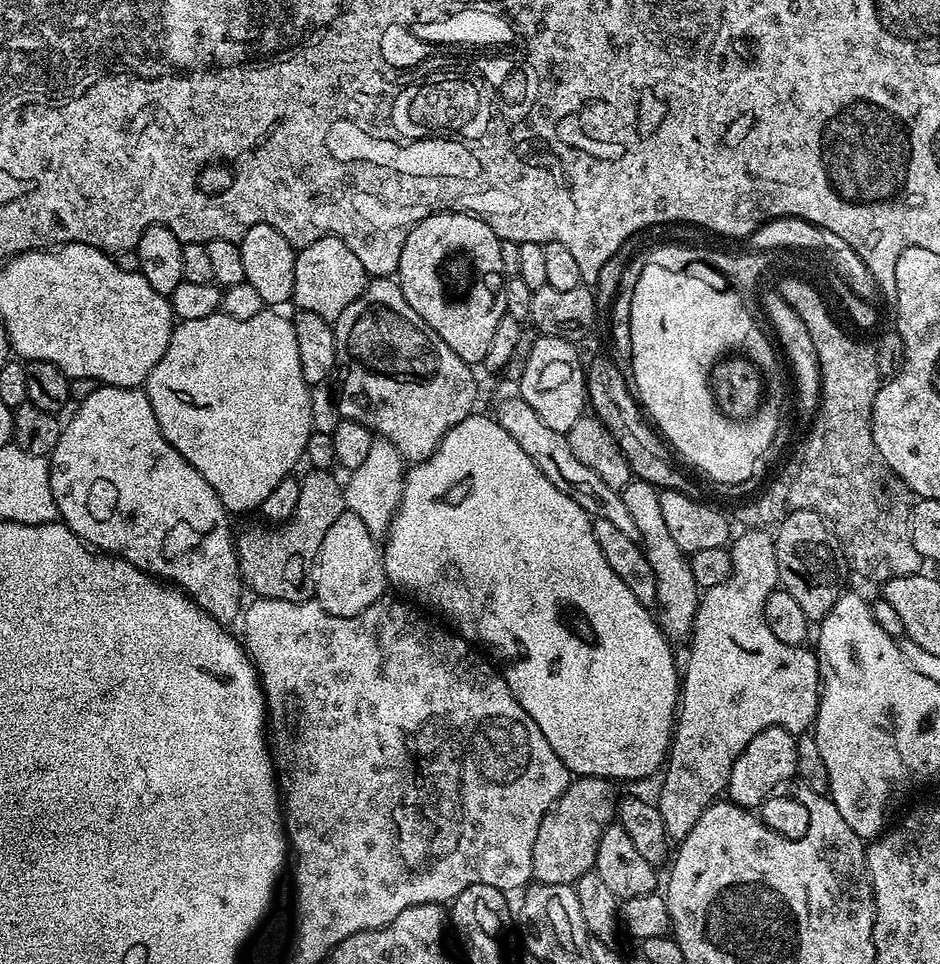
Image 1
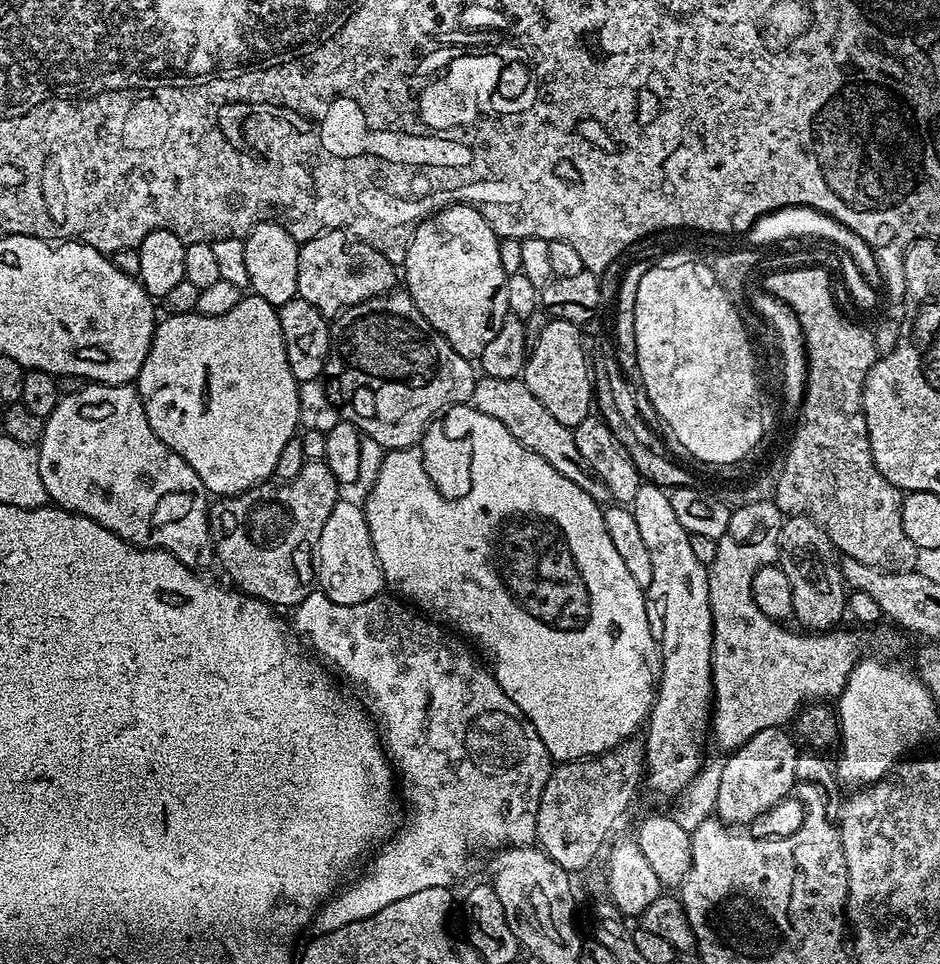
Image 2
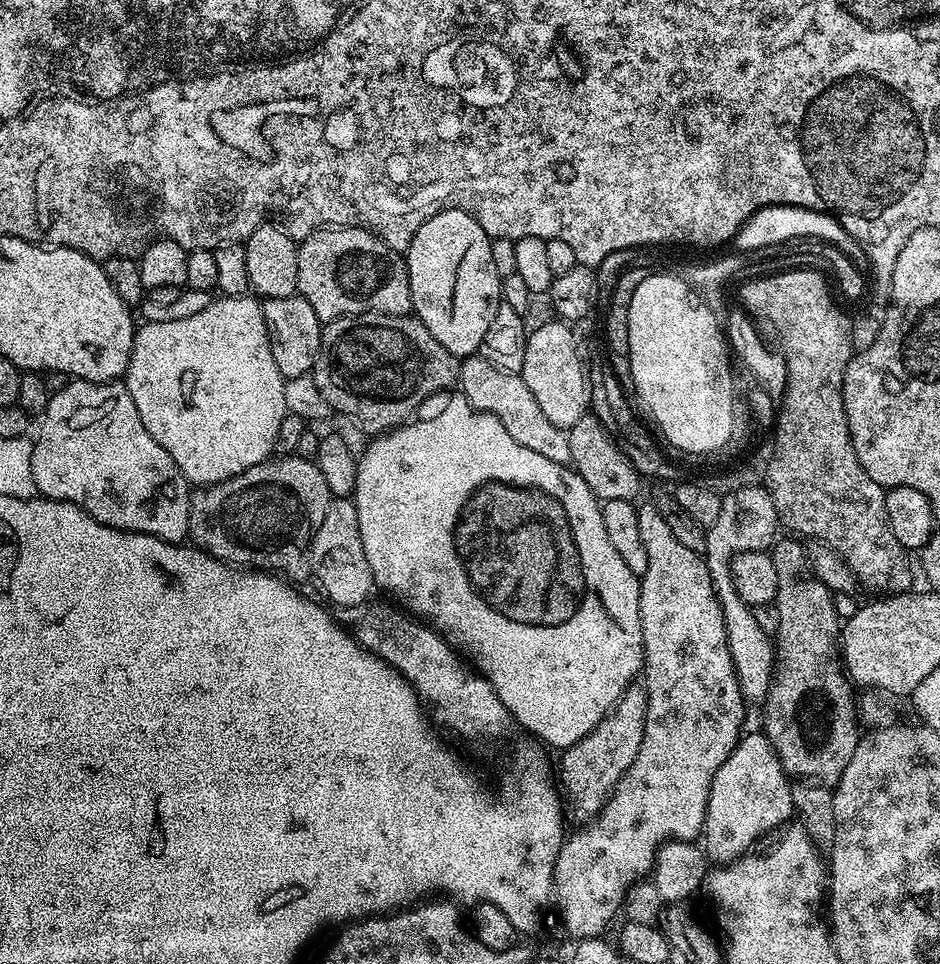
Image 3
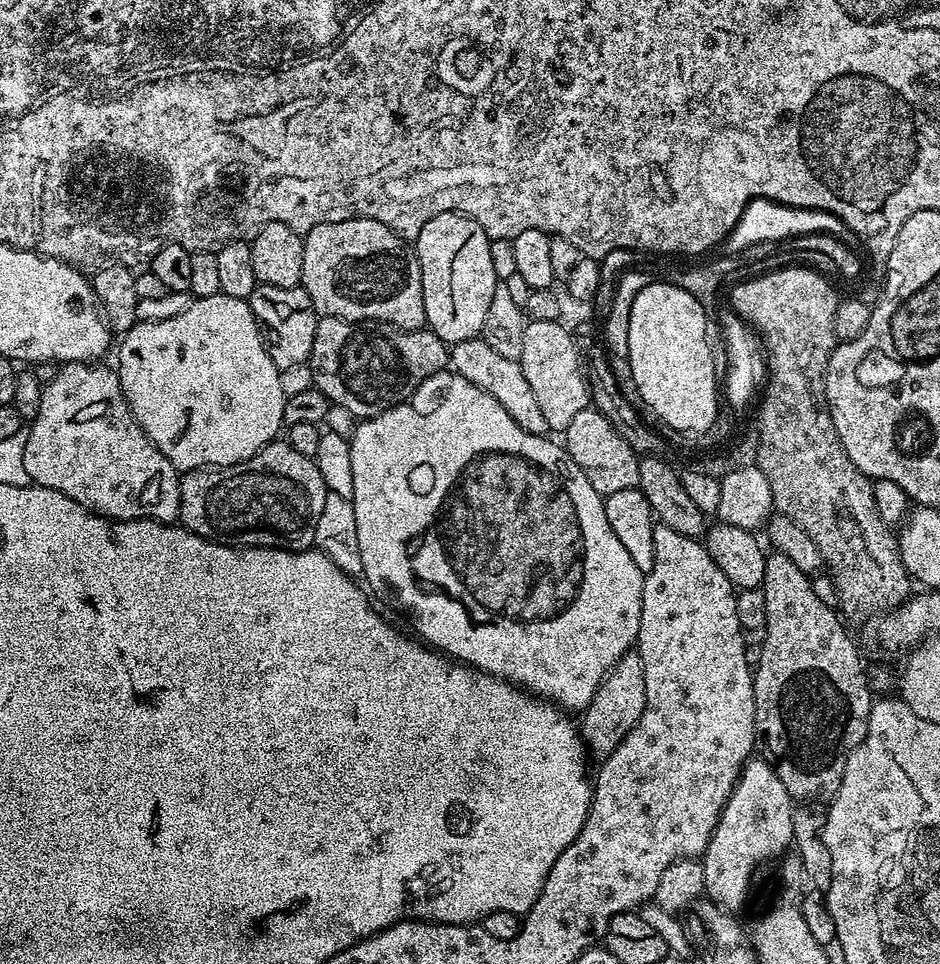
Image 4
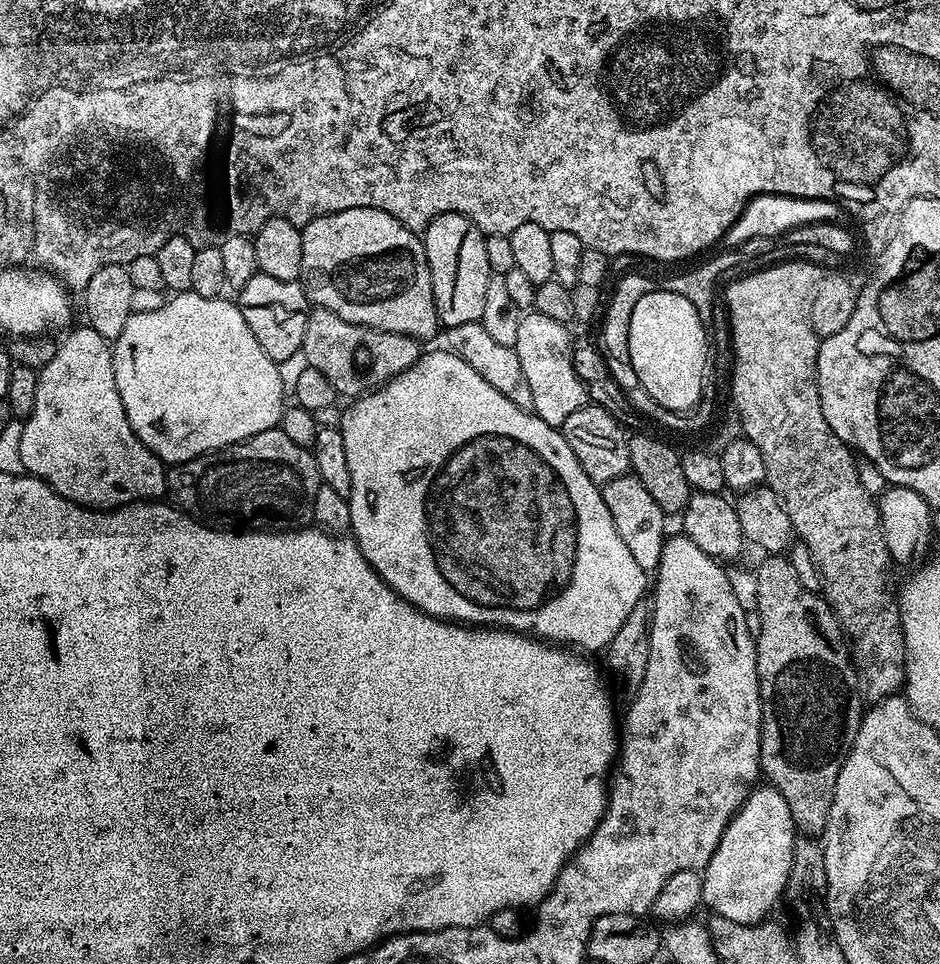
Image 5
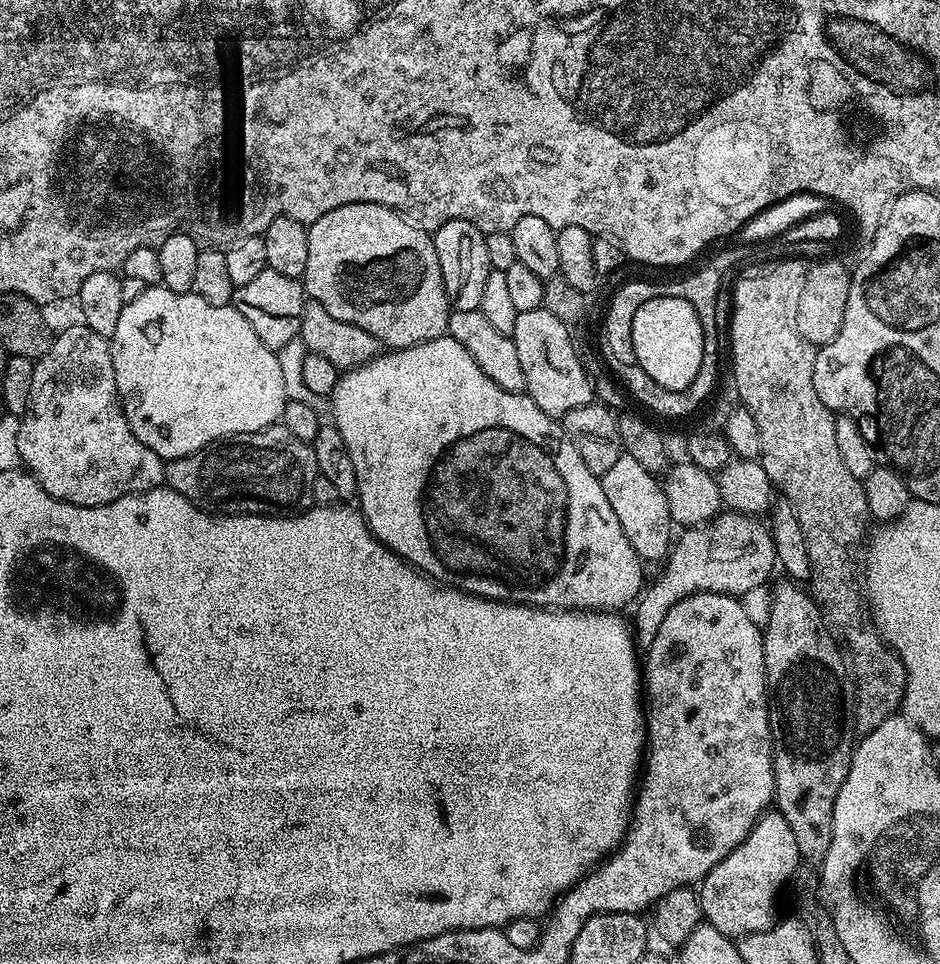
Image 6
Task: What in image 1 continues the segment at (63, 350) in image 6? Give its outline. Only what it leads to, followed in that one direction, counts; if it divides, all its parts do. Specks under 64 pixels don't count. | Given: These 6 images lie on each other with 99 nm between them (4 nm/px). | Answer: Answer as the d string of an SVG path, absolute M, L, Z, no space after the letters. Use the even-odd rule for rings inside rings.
M96 386L92 393L80 404L80 409L69 418L68 424L63 425L58 446L54 446L51 457L48 461L48 473L50 474L50 490L54 494L56 511L59 519L68 525L69 530L80 540L84 541L89 548L101 554L115 554L120 559L130 562L135 568L140 568L148 575L157 577L177 588L181 592L192 597L192 600L204 613L213 616L221 624L231 625L231 620L241 615L242 603L240 604L240 561L236 559L236 545L234 543L234 531L228 525L230 513L224 507L224 503L214 494L210 482L166 442L162 430L158 426L158 418L154 418L154 410L150 406L150 398L143 387L138 388L114 388L111 386Z

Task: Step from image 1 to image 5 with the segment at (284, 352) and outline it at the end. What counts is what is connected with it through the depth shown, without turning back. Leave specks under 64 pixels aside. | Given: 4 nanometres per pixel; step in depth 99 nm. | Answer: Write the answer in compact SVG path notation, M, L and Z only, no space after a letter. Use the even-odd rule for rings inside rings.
M194 291L178 292L169 295L158 310L150 310L147 314L133 312L126 322L122 334L111 345L112 365L114 366L114 382L118 386L118 398L122 398L122 406L126 410L126 418L130 418L130 426L134 434L146 447L154 453L165 465L184 464L199 456L207 456L213 452L219 452L222 448L228 448L231 444L240 444L243 440L249 440L254 434L262 434L262 430L270 430L280 423L280 415L286 407L286 389L282 386L280 369L277 361L270 359L266 350L258 346L258 338L246 326L246 318L242 318L242 310L239 303L228 301L228 298L215 300L214 298L202 298L202 294Z

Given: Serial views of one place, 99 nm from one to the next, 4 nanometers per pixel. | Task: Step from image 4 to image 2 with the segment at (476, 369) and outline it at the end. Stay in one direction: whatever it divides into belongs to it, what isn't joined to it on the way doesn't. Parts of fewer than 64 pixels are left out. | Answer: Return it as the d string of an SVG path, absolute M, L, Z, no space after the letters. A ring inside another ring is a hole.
M489 376L477 379L470 403L482 414L498 418L498 422L502 422L502 426L510 430L510 434L523 448L541 456L554 470L558 470L558 474L570 478L570 482L589 492L598 502L609 499L606 486L584 467L582 454L578 454L578 446L574 446L572 429L562 426L562 422L558 422L558 418L554 418L554 414L550 414L550 410L546 410L546 406L542 406L542 402L534 398L534 394L530 394L523 379L507 380Z

